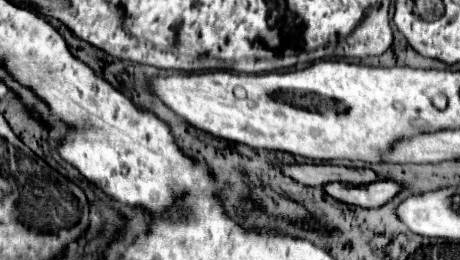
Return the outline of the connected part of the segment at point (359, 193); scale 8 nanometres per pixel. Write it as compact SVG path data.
M378 180L376 184L362 184L362 186L354 184L324 186L324 192L328 192L332 198L360 208L380 208L386 202L390 202L400 190L402 186L392 180Z

